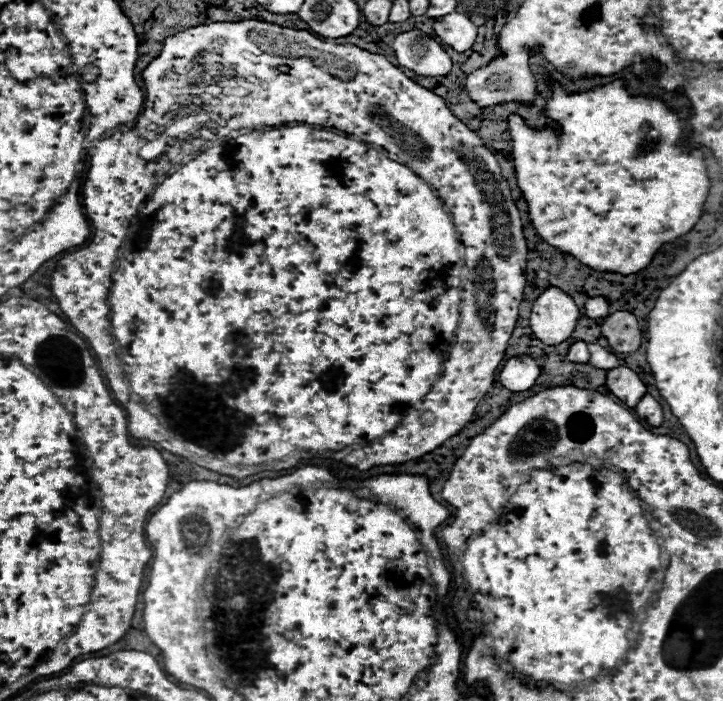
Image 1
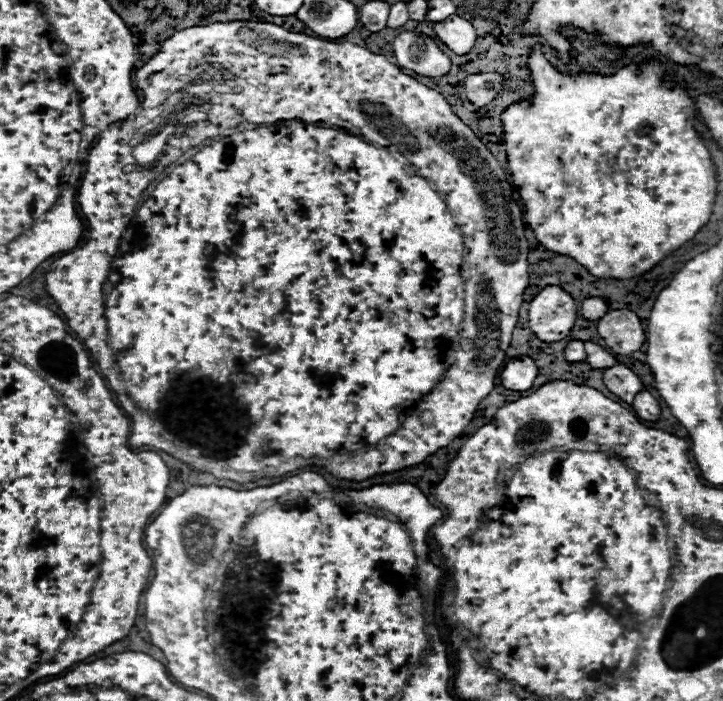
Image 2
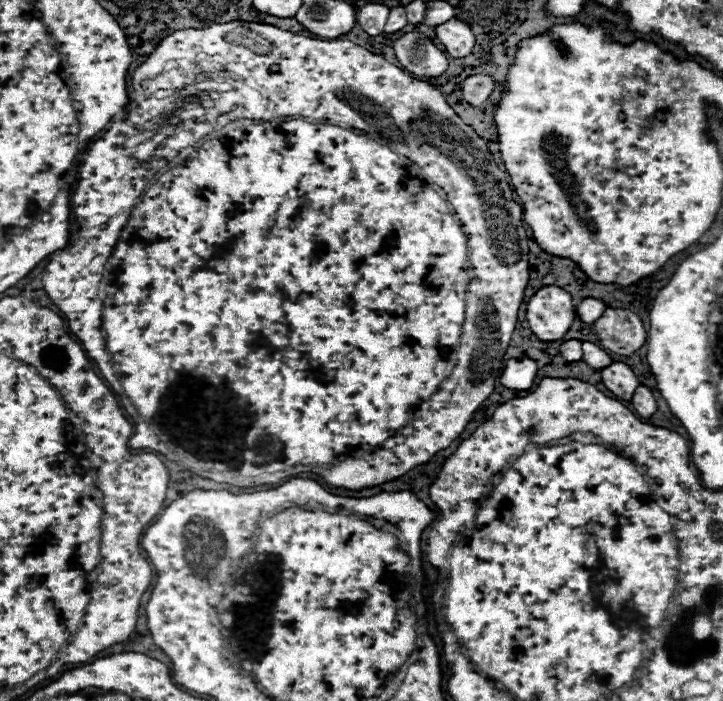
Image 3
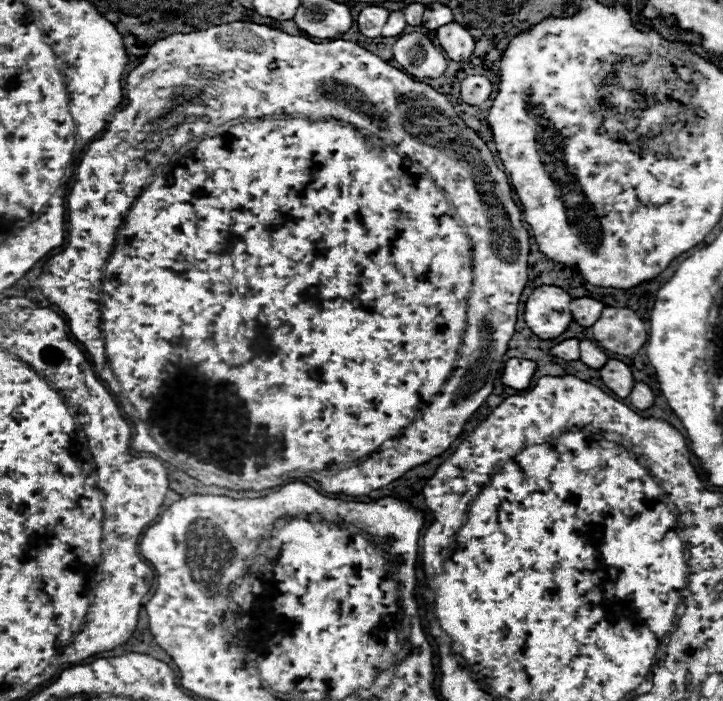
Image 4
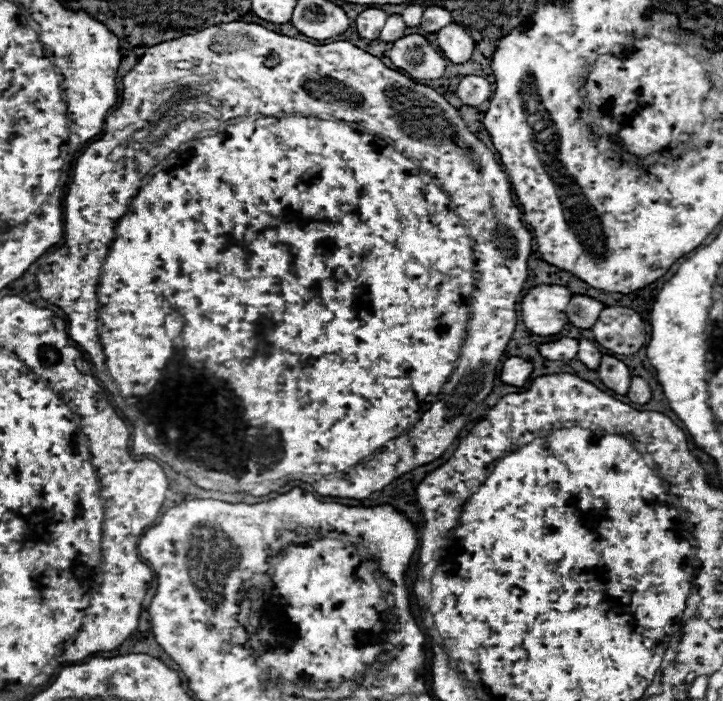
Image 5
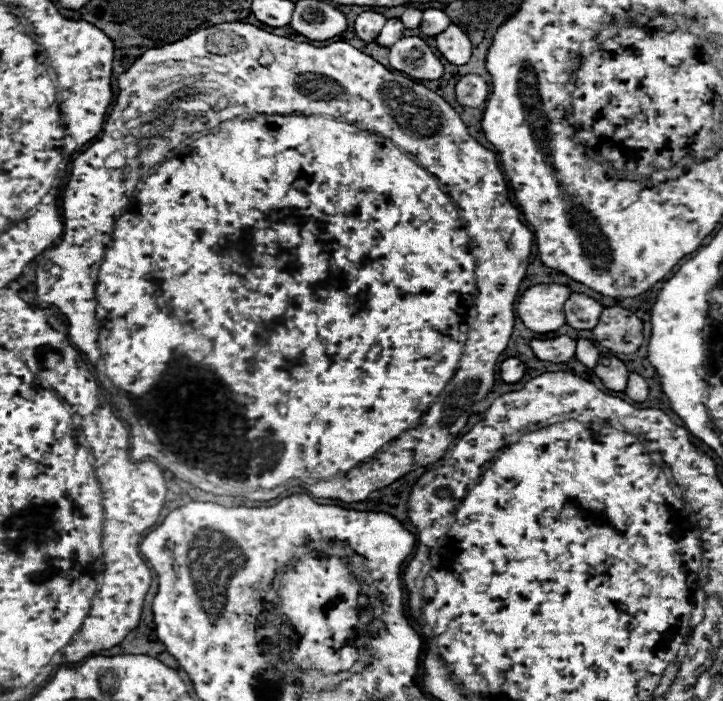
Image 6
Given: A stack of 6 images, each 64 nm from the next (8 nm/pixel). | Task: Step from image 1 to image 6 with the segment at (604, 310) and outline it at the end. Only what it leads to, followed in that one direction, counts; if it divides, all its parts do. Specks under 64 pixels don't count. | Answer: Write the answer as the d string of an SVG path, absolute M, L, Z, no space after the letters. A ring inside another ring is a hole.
M570 294L568 302L564 304L566 324L576 330L592 330L598 324L602 310L604 306L594 298L588 298L584 294Z

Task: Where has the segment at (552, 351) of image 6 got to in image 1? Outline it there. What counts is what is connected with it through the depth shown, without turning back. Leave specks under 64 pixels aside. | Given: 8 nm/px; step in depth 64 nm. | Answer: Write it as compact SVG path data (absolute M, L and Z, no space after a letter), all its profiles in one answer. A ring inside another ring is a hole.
M574 342L570 348L568 348L568 354L566 354L566 358L570 360L570 362L588 362L590 360L590 352L588 352L588 346L586 346L586 342Z

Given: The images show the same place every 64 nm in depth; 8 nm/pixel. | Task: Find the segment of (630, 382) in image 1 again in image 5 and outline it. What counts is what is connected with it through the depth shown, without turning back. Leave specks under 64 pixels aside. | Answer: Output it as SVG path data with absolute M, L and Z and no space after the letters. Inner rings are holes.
M602 356L602 362L598 366L598 376L602 380L602 384L610 390L614 390L616 394L626 394L630 388L630 372L628 366L624 362L620 362L614 356Z

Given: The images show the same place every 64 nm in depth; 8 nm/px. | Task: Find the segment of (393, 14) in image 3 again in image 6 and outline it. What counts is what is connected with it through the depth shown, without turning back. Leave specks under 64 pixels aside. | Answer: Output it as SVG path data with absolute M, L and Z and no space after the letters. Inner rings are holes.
M392 18L380 30L380 34L376 38L376 44L378 46L386 46L386 48L392 48L394 42L398 42L402 38L402 32L404 32L404 26L402 26L400 18Z

